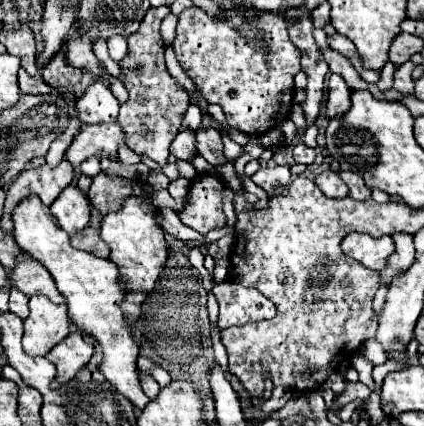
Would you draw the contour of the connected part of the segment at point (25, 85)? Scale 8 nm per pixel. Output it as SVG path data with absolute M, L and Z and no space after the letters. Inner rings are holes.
M20 69L20 73L18 73L18 83L20 83L20 91L30 93L30 95L48 95L52 91L52 87L46 85L40 75L32 77L24 69Z

